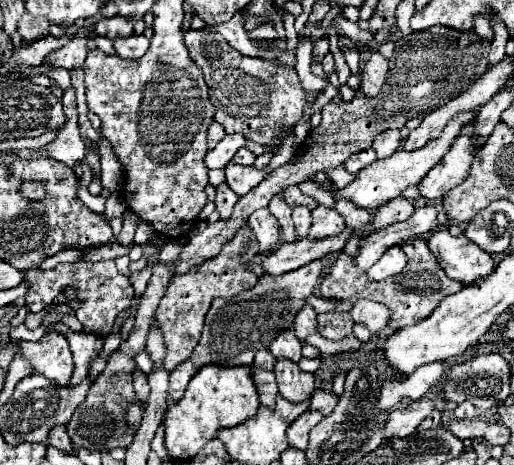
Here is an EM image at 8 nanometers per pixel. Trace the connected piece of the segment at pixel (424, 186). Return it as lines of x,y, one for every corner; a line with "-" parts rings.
474,123
462,129
444,159
428,171
428,175
418,183
418,193
428,201
440,199
452,187
460,185
470,171
474,159

